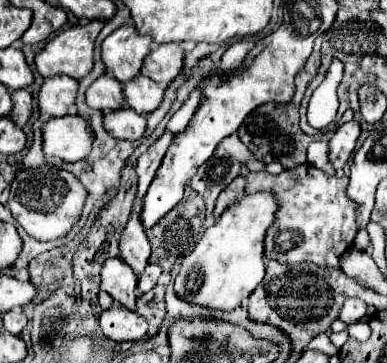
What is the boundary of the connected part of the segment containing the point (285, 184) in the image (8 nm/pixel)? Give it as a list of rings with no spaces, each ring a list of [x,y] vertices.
[[[304,163],[296,169],[284,169],[280,175],[270,175],[268,171],[258,171],[258,173],[248,173],[246,175],[246,191],[272,191],[280,199],[280,209],[276,211],[276,221],[268,229],[266,235],[266,257],[270,259],[280,259],[288,265],[298,265],[298,263],[316,263],[322,267],[338,267],[340,255],[352,245],[358,227],[356,227],[356,205],[346,197],[346,185],[348,177],[330,177],[324,171]]]

